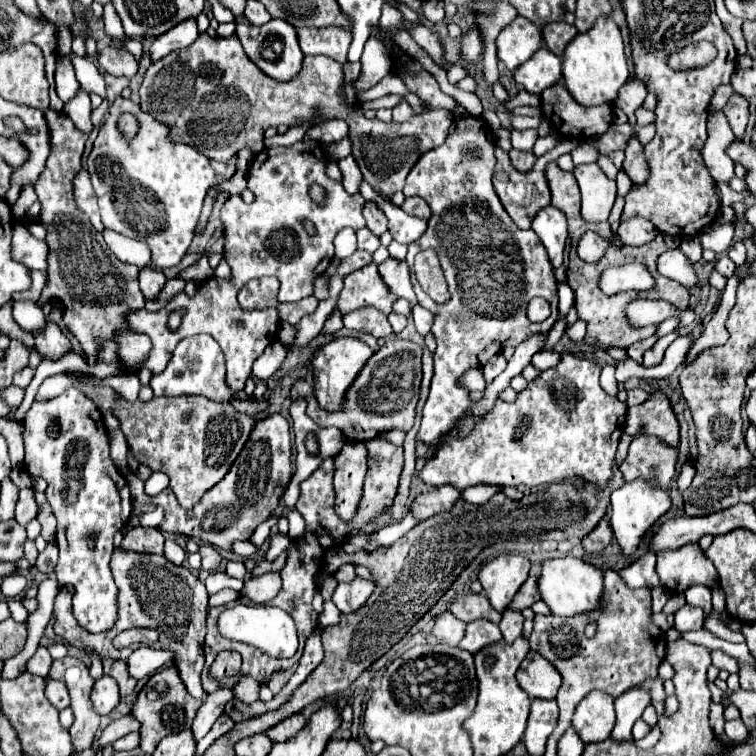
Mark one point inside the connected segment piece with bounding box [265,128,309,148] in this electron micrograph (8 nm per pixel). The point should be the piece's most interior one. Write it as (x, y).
(293, 135)

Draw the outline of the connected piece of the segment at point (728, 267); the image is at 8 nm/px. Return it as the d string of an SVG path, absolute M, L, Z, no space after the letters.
M725 254L725 256L719 256L719 260L715 262L715 270L719 274L723 274L725 278L731 278L733 276L733 270L735 270L735 264L731 262L731 258Z

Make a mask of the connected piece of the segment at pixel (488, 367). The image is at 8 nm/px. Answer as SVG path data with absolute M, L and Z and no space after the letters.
M503 354L493 356L493 360L489 360L489 364L485 364L485 368L483 368L483 378L485 378L485 382L491 384L493 378L499 376L499 374L505 370L505 366L507 366L507 360L503 358Z

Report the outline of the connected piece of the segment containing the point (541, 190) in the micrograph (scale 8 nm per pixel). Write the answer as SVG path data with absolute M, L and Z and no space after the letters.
M565 138L561 144L557 144L553 150L549 150L547 154L543 154L541 158L537 158L535 166L529 170L529 172L517 172L507 156L505 150L497 148L495 150L495 158L497 158L497 166L495 166L495 174L493 174L493 186L495 186L495 192L503 204L503 208L507 210L507 214L511 216L511 220L523 228L523 230L529 230L531 228L531 220L533 216L537 214L537 210L545 208L551 204L551 190L549 190L549 184L547 184L547 178L545 178L545 166L549 162L555 162L561 154L565 152L571 152L575 146L579 144L579 140L569 140Z

